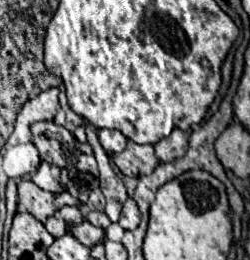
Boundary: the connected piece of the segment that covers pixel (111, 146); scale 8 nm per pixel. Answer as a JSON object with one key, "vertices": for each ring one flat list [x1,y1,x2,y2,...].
{"vertices":[[99,130,99,140,107,154,117,154,125,150,127,138,119,130]]}

